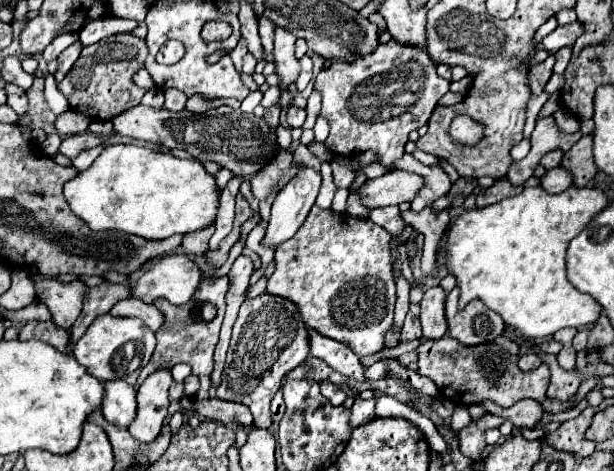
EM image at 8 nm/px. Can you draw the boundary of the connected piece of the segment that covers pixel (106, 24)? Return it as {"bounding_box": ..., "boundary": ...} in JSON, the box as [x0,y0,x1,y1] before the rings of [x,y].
{"bounding_box":[79,17,137,45],"boundary":[[[117,17],[93,19],[79,31],[79,39],[81,39],[83,45],[91,45],[91,43],[97,43],[97,41],[101,41],[105,37],[111,37],[111,35],[117,35],[117,33],[125,33],[125,31],[133,31],[135,27],[137,27],[135,21],[117,19]]]}

